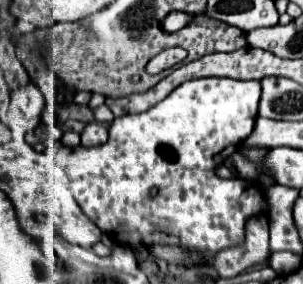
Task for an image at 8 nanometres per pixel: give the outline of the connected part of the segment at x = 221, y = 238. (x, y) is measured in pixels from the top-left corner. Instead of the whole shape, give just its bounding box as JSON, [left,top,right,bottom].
[59,78,267,264]

